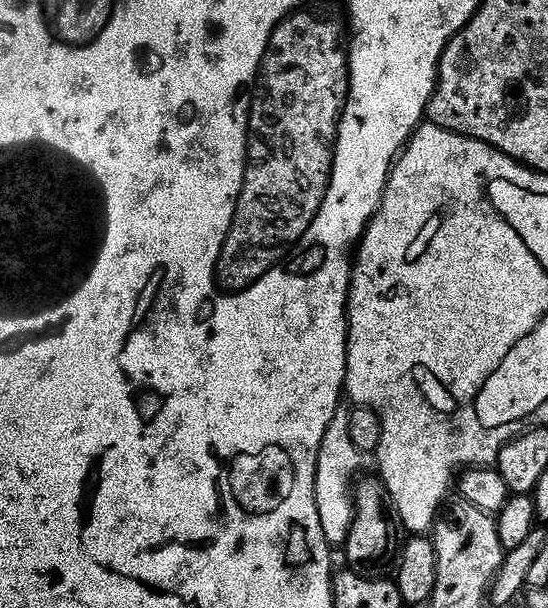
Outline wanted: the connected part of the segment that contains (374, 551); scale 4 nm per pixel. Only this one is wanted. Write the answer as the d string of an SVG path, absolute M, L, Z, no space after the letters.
M371 475L359 476L352 486L354 494L354 518L348 527L345 564L353 573L361 573L368 579L389 578L395 572L398 554L400 552L400 522L392 512L388 500L386 486L381 478Z

